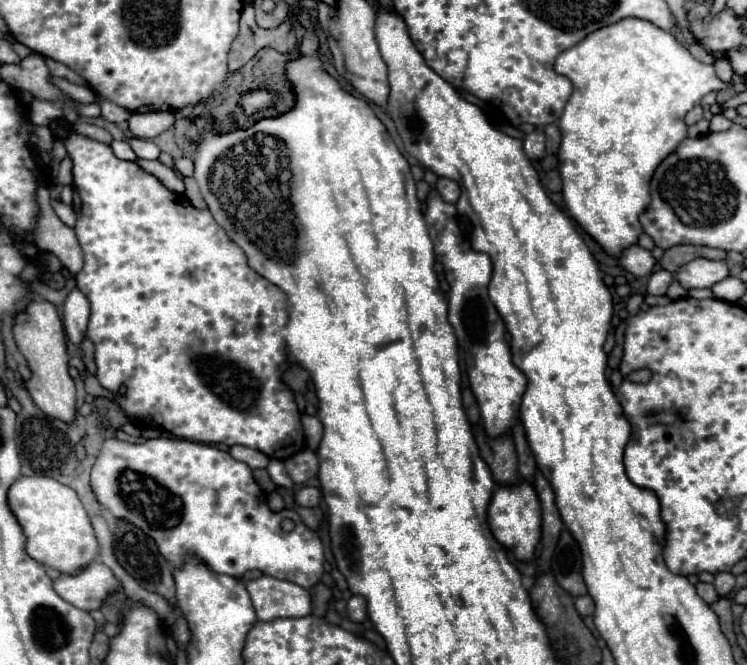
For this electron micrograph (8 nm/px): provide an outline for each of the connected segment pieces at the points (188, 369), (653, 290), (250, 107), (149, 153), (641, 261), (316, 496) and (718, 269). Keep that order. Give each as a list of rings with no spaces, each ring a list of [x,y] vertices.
[[[53,119],[49,121],[51,133],[63,141],[71,161],[73,161],[73,209],[77,213],[75,233],[79,239],[79,245],[85,255],[85,265],[81,273],[75,275],[77,289],[89,299],[91,303],[91,317],[87,327],[87,337],[95,345],[95,365],[97,365],[97,379],[99,383],[109,389],[117,391],[119,387],[125,387],[125,395],[117,397],[115,401],[125,409],[125,413],[139,425],[157,425],[165,427],[175,437],[199,441],[199,443],[215,443],[215,445],[245,445],[251,449],[257,449],[269,457],[275,459],[287,459],[295,453],[299,453],[305,447],[303,427],[299,419],[299,409],[293,397],[293,391],[283,383],[281,375],[289,367],[287,361],[287,345],[285,345],[285,325],[289,321],[289,303],[287,297],[277,285],[267,281],[265,277],[257,275],[249,265],[247,257],[241,247],[233,245],[229,241],[229,235],[207,209],[195,209],[185,195],[171,193],[157,177],[145,173],[137,163],[117,159],[111,145],[99,143],[95,139],[89,139],[85,135],[75,133],[73,129],[67,129],[61,125],[61,121]]]
[[[665,269],[655,271],[655,273],[649,277],[647,293],[649,293],[649,295],[665,295],[665,293],[667,293],[667,287],[671,285],[673,279],[675,279],[673,273],[669,273],[669,271],[665,271]]]
[[[255,91],[243,99],[243,107],[247,109],[247,113],[253,113],[253,111],[269,107],[273,103],[273,99],[275,97],[269,91]]]
[[[133,137],[128,139],[128,143],[138,158],[146,160],[156,160],[159,157],[159,147],[149,140],[143,140]]]
[[[633,245],[629,249],[623,251],[621,255],[621,267],[625,267],[629,273],[641,277],[641,275],[651,275],[653,269],[655,269],[655,259],[651,255],[651,251],[639,247],[639,245]]]
[[[301,487],[295,493],[295,501],[303,507],[317,507],[321,501],[321,491],[317,487]]]
[[[693,259],[677,271],[679,283],[689,289],[699,287],[713,287],[715,283],[729,277],[729,263],[727,261],[711,261],[711,259]]]

